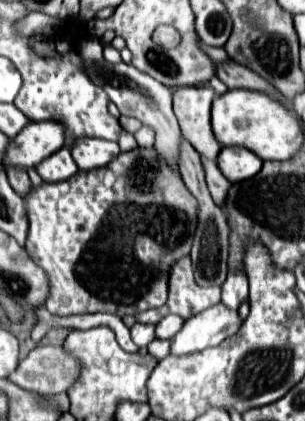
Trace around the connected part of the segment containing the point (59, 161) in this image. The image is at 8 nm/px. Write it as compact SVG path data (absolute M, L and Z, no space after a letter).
M62 148L56 154L50 154L48 158L44 158L38 166L36 172L40 174L42 180L46 182L60 182L60 180L68 180L70 176L74 176L78 170L76 162L72 160L70 148Z

